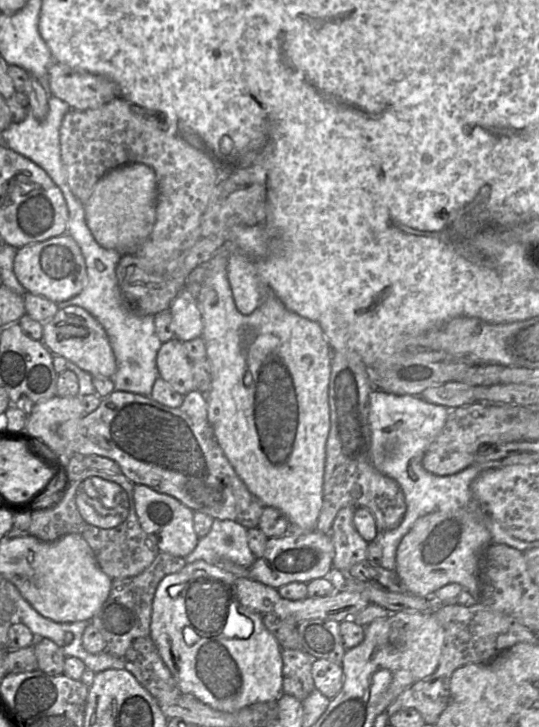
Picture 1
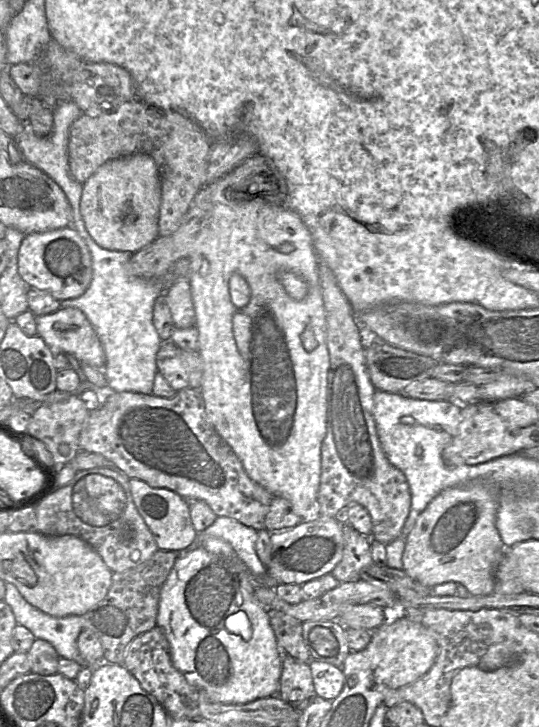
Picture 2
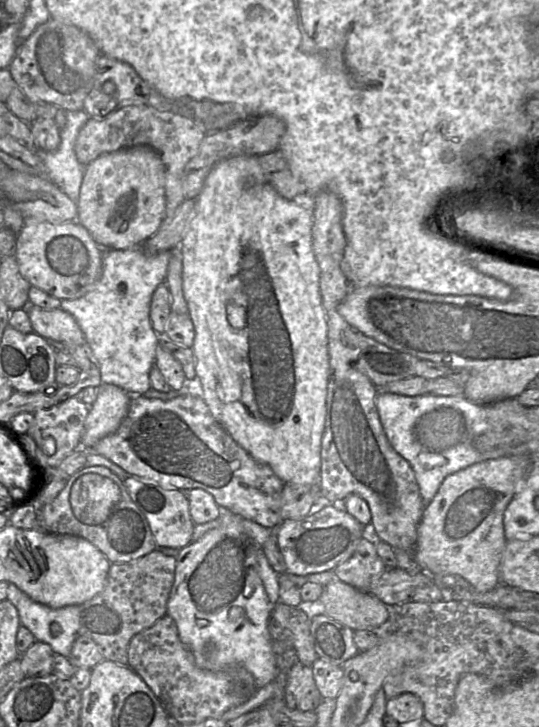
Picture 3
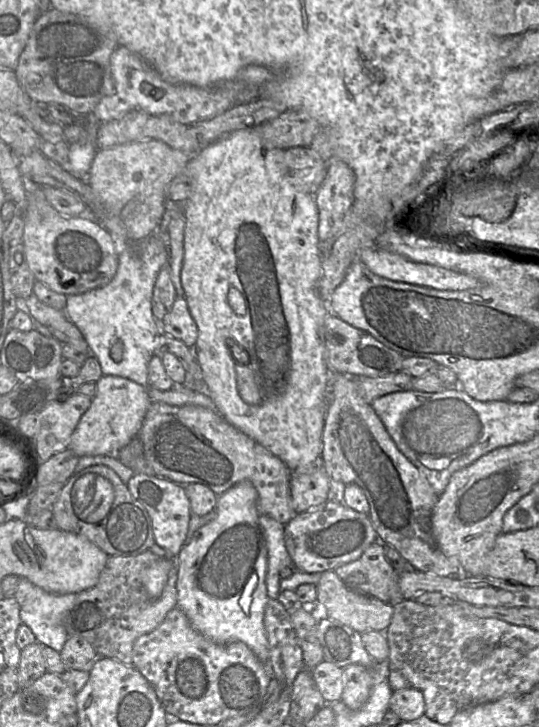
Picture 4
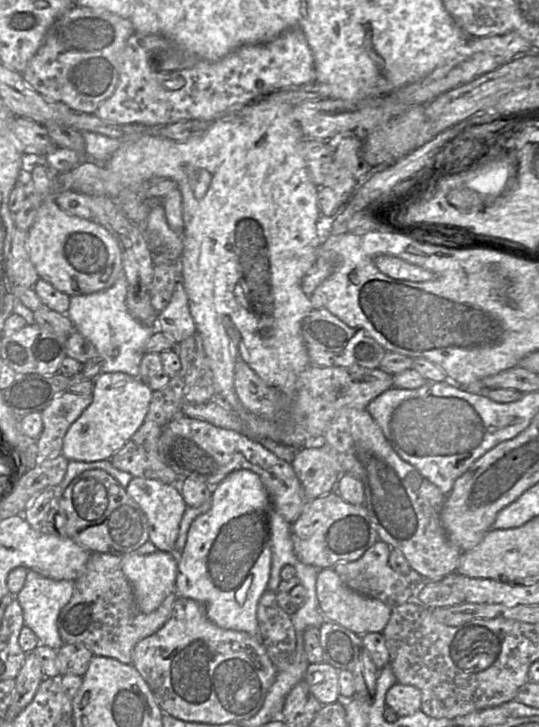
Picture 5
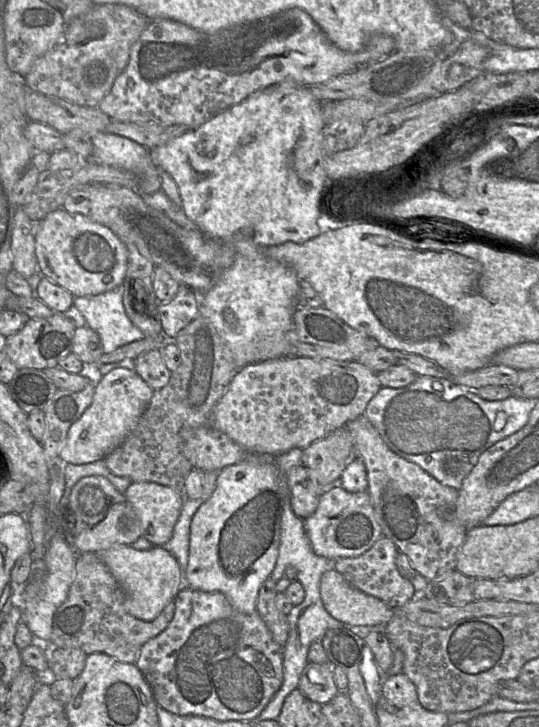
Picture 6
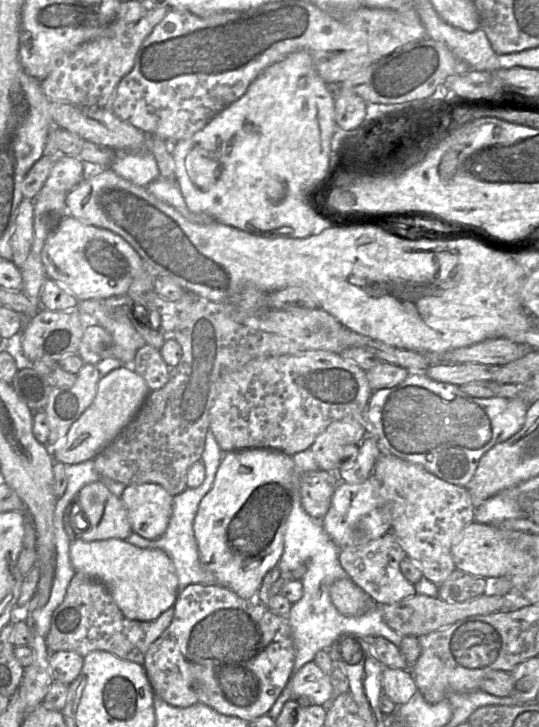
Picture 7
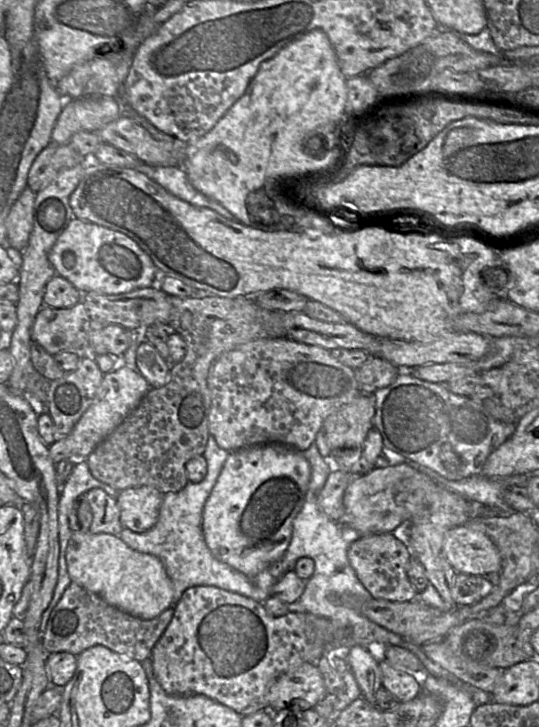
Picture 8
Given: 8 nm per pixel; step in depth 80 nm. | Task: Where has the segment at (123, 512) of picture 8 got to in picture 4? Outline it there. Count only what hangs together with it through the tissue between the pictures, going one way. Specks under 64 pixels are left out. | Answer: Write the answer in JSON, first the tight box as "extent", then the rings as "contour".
{"extent":[126,473,191,557],"contour":[[[135,473],[126,486],[131,496],[145,508],[151,521],[155,543],[165,549],[171,557],[176,557],[185,543],[191,518],[190,503],[185,489],[182,485],[162,477]]]}

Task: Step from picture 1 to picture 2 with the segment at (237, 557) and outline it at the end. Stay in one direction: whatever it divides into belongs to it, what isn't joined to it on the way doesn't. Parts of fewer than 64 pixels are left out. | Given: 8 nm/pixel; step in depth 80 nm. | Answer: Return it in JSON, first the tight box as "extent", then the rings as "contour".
{"extent":[180,516,267,576],"contour":[[[218,516],[213,524],[204,531],[197,533],[196,538],[189,547],[181,550],[180,557],[201,546],[202,542],[207,538],[219,538],[229,543],[237,557],[250,572],[257,576],[266,574],[267,568],[255,552],[257,530],[245,526],[230,517]]]}

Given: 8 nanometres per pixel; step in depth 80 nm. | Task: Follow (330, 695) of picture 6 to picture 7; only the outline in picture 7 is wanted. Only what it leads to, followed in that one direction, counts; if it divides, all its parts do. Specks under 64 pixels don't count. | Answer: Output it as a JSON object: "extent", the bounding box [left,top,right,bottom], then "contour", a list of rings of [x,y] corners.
{"extent":[286,661,334,706],"contour":[[[314,661],[295,672],[286,686],[290,689],[291,699],[308,699],[318,706],[327,706],[333,700],[334,680]]]}

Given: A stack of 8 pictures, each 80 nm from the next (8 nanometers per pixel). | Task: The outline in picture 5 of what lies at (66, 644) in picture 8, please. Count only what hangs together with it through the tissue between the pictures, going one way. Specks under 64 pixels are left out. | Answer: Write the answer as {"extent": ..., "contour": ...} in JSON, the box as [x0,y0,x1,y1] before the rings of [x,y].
{"extent":[57,552,177,664],"contour":[[[98,552],[90,554],[83,573],[75,580],[70,601],[59,613],[57,627],[63,644],[80,643],[94,656],[114,658],[123,664],[131,664],[134,646],[168,621],[177,595],[175,591],[171,592],[156,610],[148,614],[141,612],[133,589],[122,571],[121,556]]]}

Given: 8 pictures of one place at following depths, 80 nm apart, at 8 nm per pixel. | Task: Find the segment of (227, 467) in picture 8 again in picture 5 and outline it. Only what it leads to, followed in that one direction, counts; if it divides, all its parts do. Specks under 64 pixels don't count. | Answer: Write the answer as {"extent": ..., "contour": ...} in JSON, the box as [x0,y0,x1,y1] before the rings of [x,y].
{"extent":[175,470,278,635],"contour":[[[237,470],[228,475],[221,483],[212,487],[211,508],[193,520],[188,531],[186,545],[177,560],[177,573],[175,581],[175,592],[177,597],[188,598],[198,601],[205,607],[207,618],[217,626],[246,632],[251,635],[258,635],[259,626],[257,623],[257,607],[261,595],[267,589],[271,561],[272,561],[272,512],[278,515],[269,498],[269,495],[260,479],[260,477],[250,470]]]}

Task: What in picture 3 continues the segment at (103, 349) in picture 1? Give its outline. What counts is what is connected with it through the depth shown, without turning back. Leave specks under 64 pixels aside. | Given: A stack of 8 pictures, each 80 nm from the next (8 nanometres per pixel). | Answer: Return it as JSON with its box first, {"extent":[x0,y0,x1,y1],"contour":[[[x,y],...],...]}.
{"extent":[26,304,86,346],"contour":[[[28,304],[26,311],[36,334],[61,343],[86,346],[85,337],[76,320],[63,309],[46,310]]]}

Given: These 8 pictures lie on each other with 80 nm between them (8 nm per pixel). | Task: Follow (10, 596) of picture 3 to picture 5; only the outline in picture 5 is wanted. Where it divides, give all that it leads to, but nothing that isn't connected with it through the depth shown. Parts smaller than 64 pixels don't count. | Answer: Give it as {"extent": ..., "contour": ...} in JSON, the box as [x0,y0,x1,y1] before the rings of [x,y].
{"extent":[15,570,75,650],"contour":[[[29,570],[22,589],[15,595],[23,615],[23,623],[30,628],[39,640],[39,644],[58,650],[63,645],[57,627],[61,609],[70,601],[75,581],[54,580]]]}

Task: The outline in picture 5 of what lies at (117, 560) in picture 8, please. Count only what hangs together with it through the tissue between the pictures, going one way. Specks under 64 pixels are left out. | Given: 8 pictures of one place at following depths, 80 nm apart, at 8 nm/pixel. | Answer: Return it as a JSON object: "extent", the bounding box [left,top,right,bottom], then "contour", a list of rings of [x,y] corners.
{"extent":[121,550,177,614],"contour":[[[157,550],[151,554],[135,551],[126,553],[121,556],[121,568],[133,589],[138,609],[145,614],[156,610],[166,596],[175,591],[177,560],[171,552]]]}

